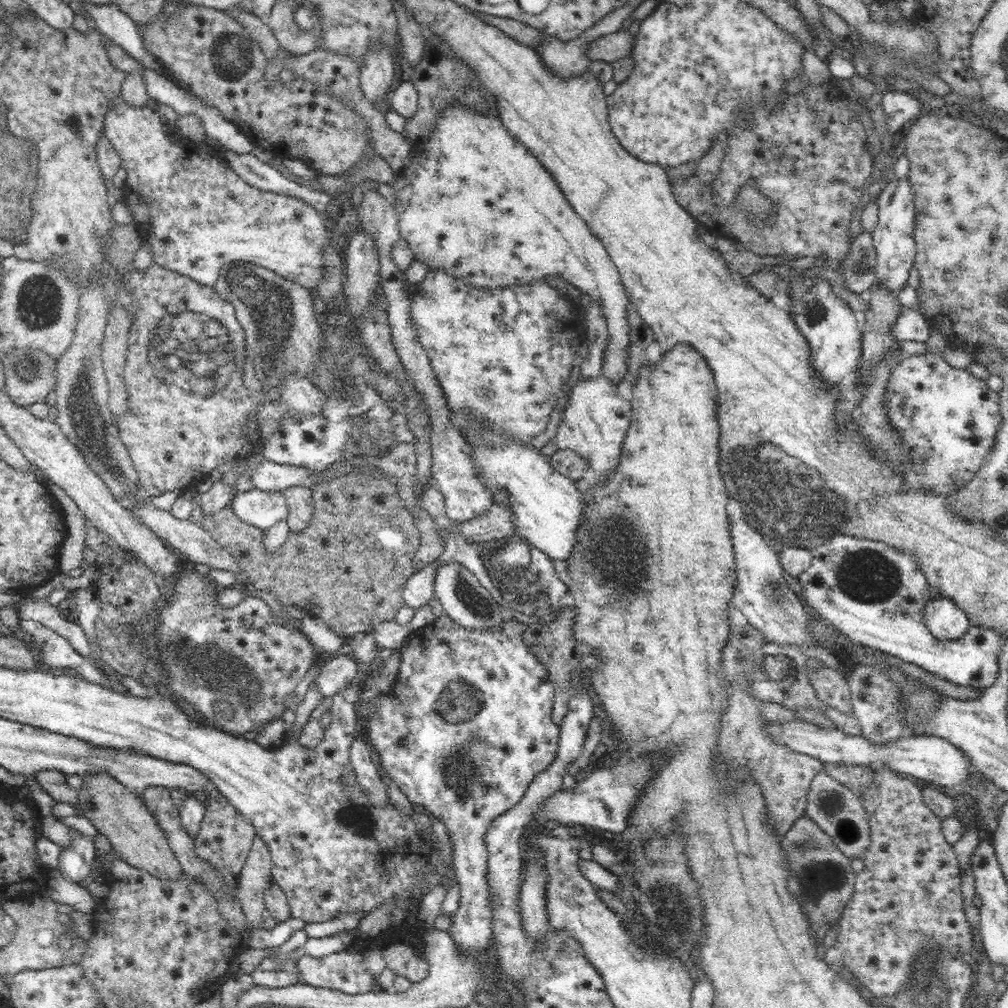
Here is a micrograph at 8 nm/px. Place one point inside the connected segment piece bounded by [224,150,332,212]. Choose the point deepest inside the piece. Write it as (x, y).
(263, 177)

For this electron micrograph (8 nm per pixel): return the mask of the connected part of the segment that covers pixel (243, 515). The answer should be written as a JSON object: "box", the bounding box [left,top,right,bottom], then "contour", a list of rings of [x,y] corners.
{"box":[232,488,288,530],"contour":[[[254,488],[252,492],[236,492],[232,504],[234,514],[244,522],[252,524],[258,530],[270,530],[278,522],[288,522],[288,500],[282,490],[268,492]]]}

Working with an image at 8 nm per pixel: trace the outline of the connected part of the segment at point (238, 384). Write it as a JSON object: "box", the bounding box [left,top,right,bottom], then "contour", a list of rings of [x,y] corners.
{"box":[114,264,280,502],"contour":[[[158,264],[146,268],[144,272],[140,270],[132,270],[130,274],[130,280],[126,284],[128,292],[132,294],[132,310],[136,312],[136,320],[132,324],[132,330],[130,330],[130,336],[128,336],[128,356],[126,356],[126,368],[124,368],[124,380],[126,380],[126,386],[130,390],[130,396],[128,396],[128,412],[120,418],[114,418],[114,426],[118,428],[118,434],[120,434],[120,440],[124,444],[124,448],[128,450],[132,462],[134,462],[134,468],[138,472],[138,478],[140,478],[140,492],[138,492],[138,502],[152,502],[154,496],[160,496],[162,492],[188,492],[188,490],[194,490],[196,486],[200,486],[204,480],[210,478],[210,472],[214,468],[220,468],[224,462],[230,462],[230,460],[244,460],[246,456],[252,456],[252,454],[258,454],[262,452],[264,444],[262,444],[262,436],[260,436],[260,424],[258,424],[258,408],[260,406],[270,406],[268,402],[276,402],[280,398],[280,392],[276,388],[272,388],[270,392],[266,394],[260,394],[260,392],[252,392],[248,388],[244,388],[242,384],[242,362],[244,362],[244,330],[240,328],[240,322],[236,318],[236,308],[232,302],[224,300],[216,288],[208,288],[208,286],[202,286],[198,284],[196,280],[188,280],[188,278],[182,278],[178,272],[172,272],[172,270],[166,270]]]}

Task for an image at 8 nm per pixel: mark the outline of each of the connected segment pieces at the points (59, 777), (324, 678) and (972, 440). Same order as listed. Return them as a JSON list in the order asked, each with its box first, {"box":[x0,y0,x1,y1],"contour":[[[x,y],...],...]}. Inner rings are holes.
[{"box":[36,770,86,818],"contour":[[[44,770],[36,774],[38,784],[56,800],[56,802],[64,802],[64,804],[72,804],[76,810],[78,818],[86,818],[84,810],[80,808],[80,800],[78,800],[78,790],[72,790],[68,786],[68,774],[60,772],[60,770]]]},{"box":[316,654,358,698],"contour":[[[342,654],[334,660],[326,660],[322,664],[322,674],[316,680],[316,684],[320,686],[320,692],[324,694],[324,698],[334,698],[336,692],[344,692],[348,688],[348,684],[356,684],[358,682],[358,662],[354,656]]]},{"box":[884,352,1000,494],"contour":[[[930,352],[906,356],[900,362],[886,386],[884,406],[906,452],[912,454],[912,464],[902,466],[908,490],[930,488],[934,494],[956,494],[978,474],[1000,426],[998,392],[990,390],[986,380],[952,368]]]}]

